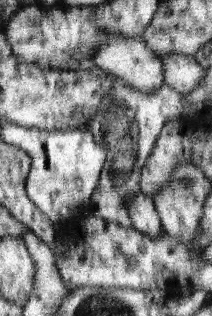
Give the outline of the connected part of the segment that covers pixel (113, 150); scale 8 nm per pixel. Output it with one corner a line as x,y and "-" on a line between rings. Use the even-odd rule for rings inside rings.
116,80
110,96
103,100
89,129
94,142
105,150
107,157
98,187
90,199
90,211
95,216
123,228
131,227
127,202
141,193
141,170
153,152
162,127
174,119
187,120
187,114
196,117
193,111
192,105
165,83
155,93
141,93
131,85

